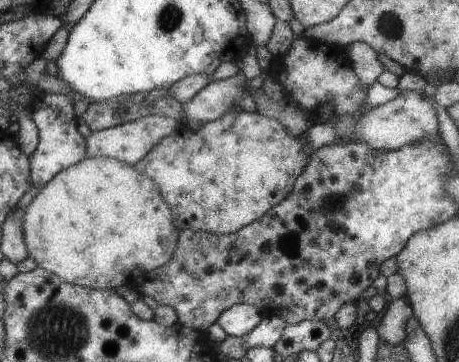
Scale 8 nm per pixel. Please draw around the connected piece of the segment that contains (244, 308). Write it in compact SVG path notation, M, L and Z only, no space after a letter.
M235 303L221 312L216 322L225 334L244 337L260 323L262 318L260 309L255 306L247 303Z

